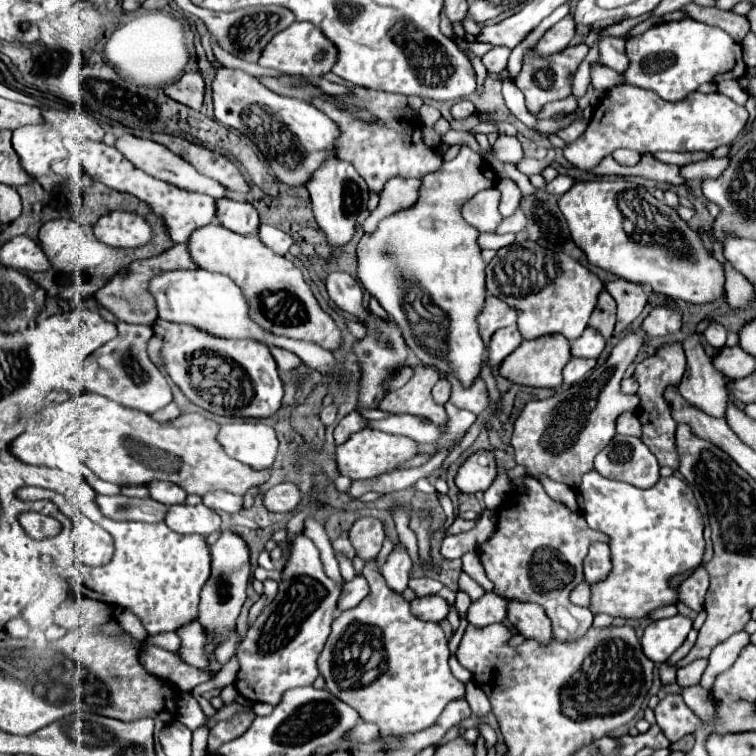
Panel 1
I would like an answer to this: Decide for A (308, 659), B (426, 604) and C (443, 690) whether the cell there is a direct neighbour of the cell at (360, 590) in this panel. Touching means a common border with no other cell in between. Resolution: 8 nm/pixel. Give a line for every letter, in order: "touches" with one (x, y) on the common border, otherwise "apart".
A: touches (338, 597)
B: apart
C: touches (362, 599)

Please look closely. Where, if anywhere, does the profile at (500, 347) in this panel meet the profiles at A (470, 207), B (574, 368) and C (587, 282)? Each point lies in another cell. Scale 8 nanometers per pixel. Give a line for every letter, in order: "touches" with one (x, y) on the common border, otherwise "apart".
A: apart
B: apart
C: touches (519, 332)

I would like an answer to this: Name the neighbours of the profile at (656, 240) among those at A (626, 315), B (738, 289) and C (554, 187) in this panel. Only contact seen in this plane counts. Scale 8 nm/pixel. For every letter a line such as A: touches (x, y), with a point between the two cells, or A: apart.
A: touches (633, 281)
B: touches (724, 277)
C: touches (568, 189)

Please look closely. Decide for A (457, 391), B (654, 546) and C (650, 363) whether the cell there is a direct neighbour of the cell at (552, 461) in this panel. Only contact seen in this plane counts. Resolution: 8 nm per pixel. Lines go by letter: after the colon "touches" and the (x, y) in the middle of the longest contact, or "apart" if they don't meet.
A: apart
B: touches (582, 477)
C: touches (638, 401)

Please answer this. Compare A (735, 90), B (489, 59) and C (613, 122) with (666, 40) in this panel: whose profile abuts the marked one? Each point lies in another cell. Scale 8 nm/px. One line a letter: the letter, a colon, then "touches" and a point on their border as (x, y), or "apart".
A: touches (727, 79)
B: apart
C: touches (657, 94)

